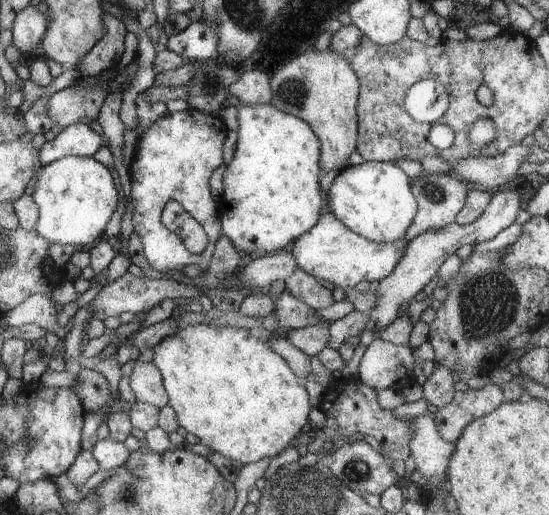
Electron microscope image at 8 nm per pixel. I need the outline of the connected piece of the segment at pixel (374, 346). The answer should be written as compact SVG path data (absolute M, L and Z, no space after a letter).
M377 336L367 346L358 367L360 382L376 392L386 388L401 391L416 383L414 351L410 345L395 345Z

